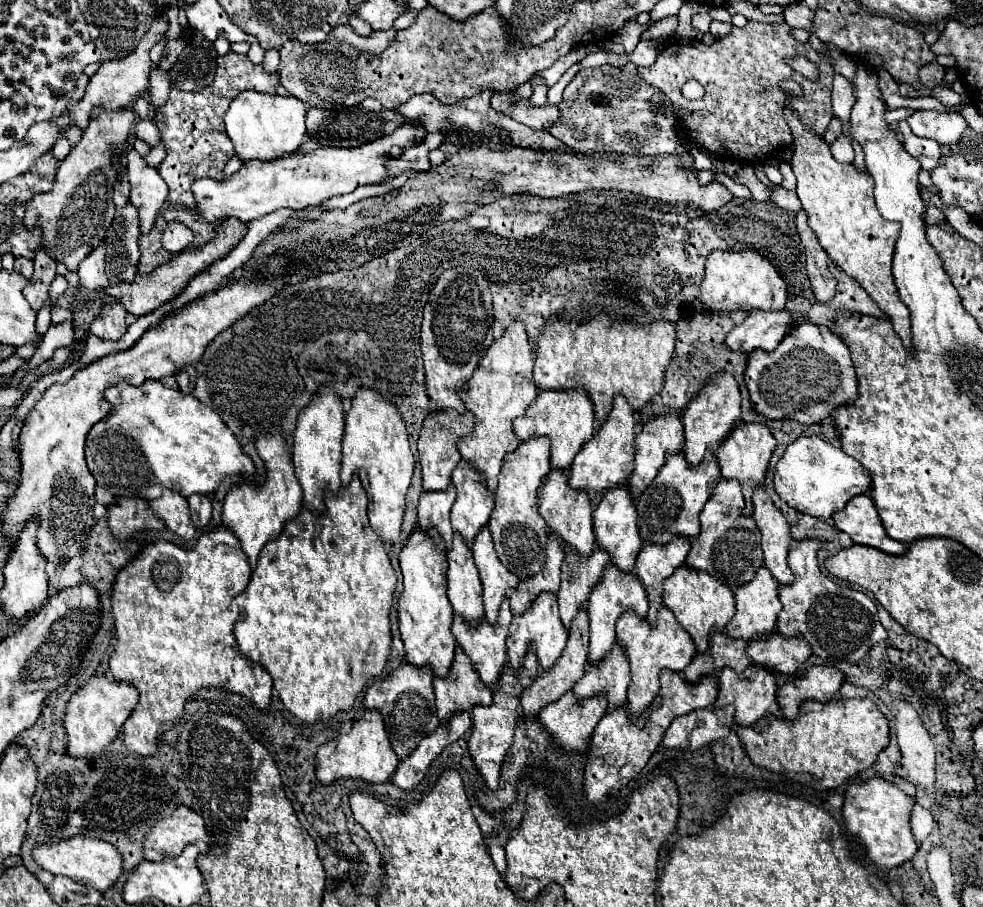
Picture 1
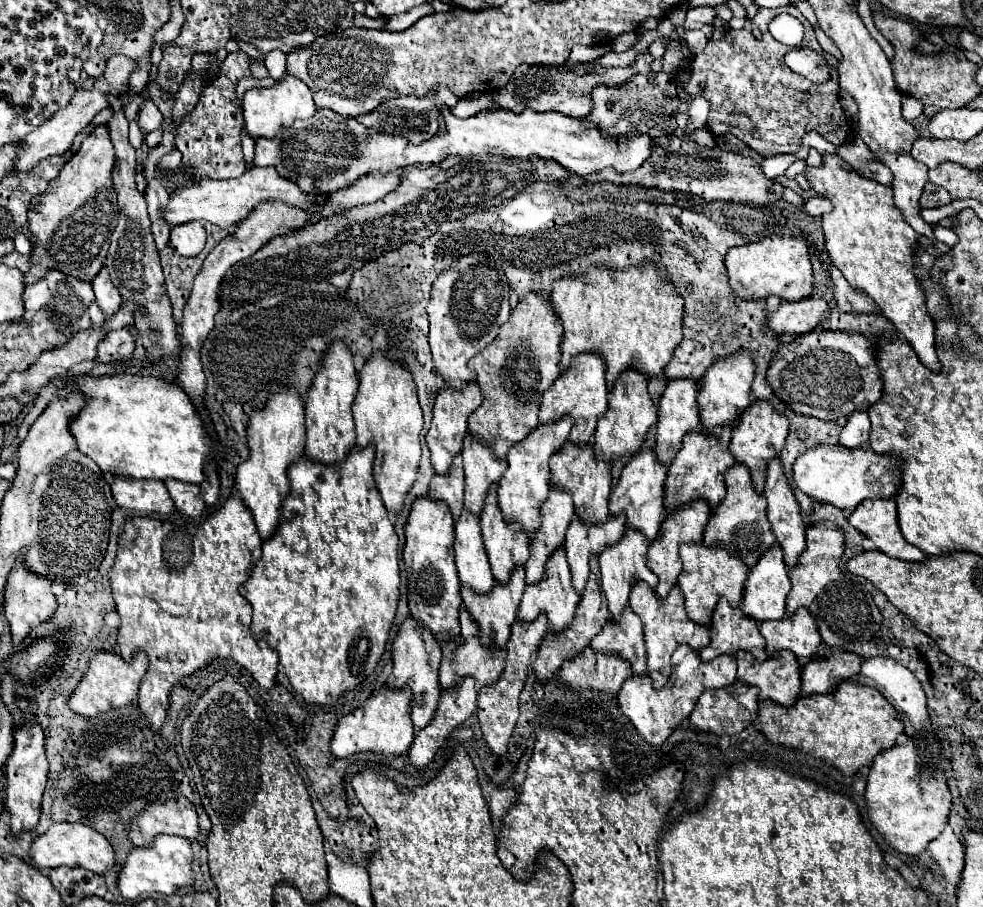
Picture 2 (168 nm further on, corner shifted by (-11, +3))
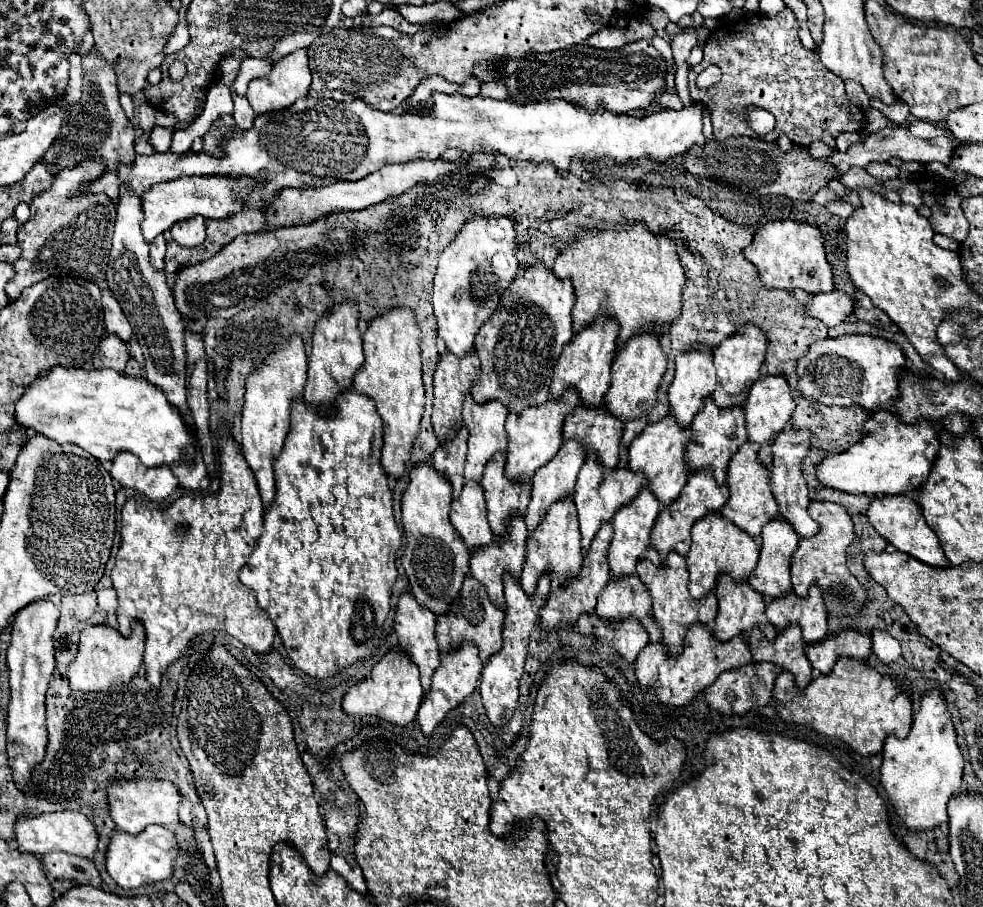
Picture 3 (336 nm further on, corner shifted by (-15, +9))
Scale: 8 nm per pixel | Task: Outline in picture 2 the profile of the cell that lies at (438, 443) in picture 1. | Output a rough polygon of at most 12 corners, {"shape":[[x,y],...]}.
{"shape":[[475,383],[439,391],[425,437],[437,475],[461,453],[467,419],[483,395]]}

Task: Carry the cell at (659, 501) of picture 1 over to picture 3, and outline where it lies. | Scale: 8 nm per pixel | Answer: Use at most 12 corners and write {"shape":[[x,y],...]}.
{"shape":[[703,401],[687,447],[691,473],[713,469],[727,481],[727,465],[747,441],[741,407]]}

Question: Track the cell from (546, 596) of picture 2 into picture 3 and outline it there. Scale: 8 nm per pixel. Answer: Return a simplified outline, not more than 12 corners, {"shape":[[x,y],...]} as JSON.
{"shape":[[571,495],[555,501],[529,535],[519,581],[525,593],[549,571],[565,583],[583,549]]}

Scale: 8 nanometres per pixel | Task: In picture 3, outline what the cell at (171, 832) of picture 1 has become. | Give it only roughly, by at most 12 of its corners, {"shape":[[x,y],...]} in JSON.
{"shape":[[115,777],[111,819],[125,833],[177,825],[171,781]]}

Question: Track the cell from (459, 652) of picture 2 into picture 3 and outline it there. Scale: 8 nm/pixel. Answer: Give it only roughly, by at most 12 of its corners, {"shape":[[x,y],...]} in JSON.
{"shape":[[467,575],[437,615],[437,645],[479,647],[485,663],[503,645],[505,613]]}

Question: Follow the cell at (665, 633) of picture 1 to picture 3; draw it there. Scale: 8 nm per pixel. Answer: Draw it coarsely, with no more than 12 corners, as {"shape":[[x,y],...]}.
{"shape":[[685,557],[637,563],[671,655],[687,629],[717,617],[715,593],[693,599]]}

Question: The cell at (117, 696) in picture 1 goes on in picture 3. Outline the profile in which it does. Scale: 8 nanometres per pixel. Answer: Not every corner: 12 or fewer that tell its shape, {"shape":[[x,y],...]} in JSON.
{"shape":[[87,625],[67,669],[71,689],[109,691],[143,663],[145,627],[123,637]]}

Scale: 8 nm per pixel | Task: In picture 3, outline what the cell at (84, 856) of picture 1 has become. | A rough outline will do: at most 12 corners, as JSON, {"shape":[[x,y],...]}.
{"shape":[[77,811],[15,821],[15,843],[41,857],[93,857],[97,831]]}

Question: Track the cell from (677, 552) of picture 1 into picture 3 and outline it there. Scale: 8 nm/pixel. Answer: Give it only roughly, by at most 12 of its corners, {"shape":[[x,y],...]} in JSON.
{"shape":[[711,469],[695,471],[653,525],[661,559],[685,555],[691,527],[727,501]]}

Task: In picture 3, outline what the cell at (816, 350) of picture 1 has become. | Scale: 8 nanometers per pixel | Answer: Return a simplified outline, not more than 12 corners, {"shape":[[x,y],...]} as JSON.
{"shape":[[843,335],[799,359],[799,391],[825,405],[895,411],[897,343]]}

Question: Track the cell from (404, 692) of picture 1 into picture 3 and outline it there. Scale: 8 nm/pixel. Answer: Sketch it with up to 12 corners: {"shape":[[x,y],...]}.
{"shape":[[401,593],[395,611],[399,647],[429,691],[439,667],[435,613]]}

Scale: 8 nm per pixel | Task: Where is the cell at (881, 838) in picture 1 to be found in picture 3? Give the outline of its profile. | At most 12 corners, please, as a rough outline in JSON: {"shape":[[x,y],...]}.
{"shape":[[941,689],[885,739],[881,785],[909,829],[947,821],[963,757]]}

